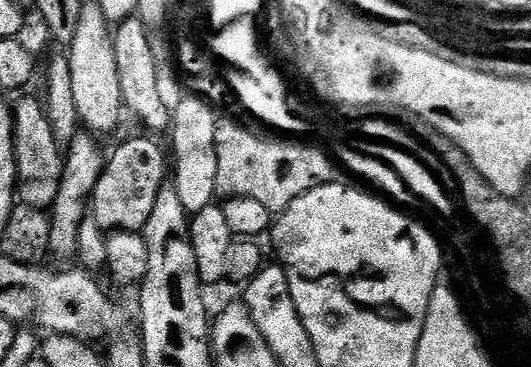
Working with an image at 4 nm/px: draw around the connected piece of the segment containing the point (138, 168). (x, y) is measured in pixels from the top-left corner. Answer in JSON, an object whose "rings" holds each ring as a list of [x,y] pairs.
{"rings":[[[132,136],[124,140],[112,153],[107,153],[100,169],[100,177],[90,197],[90,216],[105,230],[125,229],[140,232],[150,210],[154,208],[154,198],[162,187],[162,174],[166,172],[166,156],[148,136]]]}

